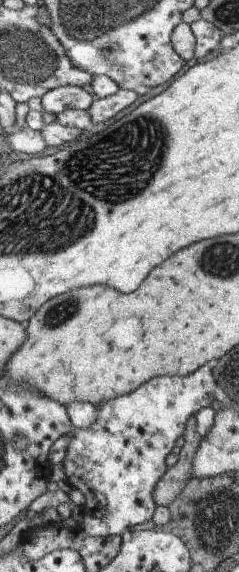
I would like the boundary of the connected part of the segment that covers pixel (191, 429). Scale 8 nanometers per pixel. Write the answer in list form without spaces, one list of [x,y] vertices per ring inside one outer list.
[[[194,419],[186,423],[182,436],[185,439],[185,444],[182,449],[178,450],[178,463],[168,469],[164,476],[161,476],[161,479],[155,484],[155,490],[153,490],[155,504],[167,508],[181,494],[185,484],[192,479],[191,462],[199,444],[202,442]]]

